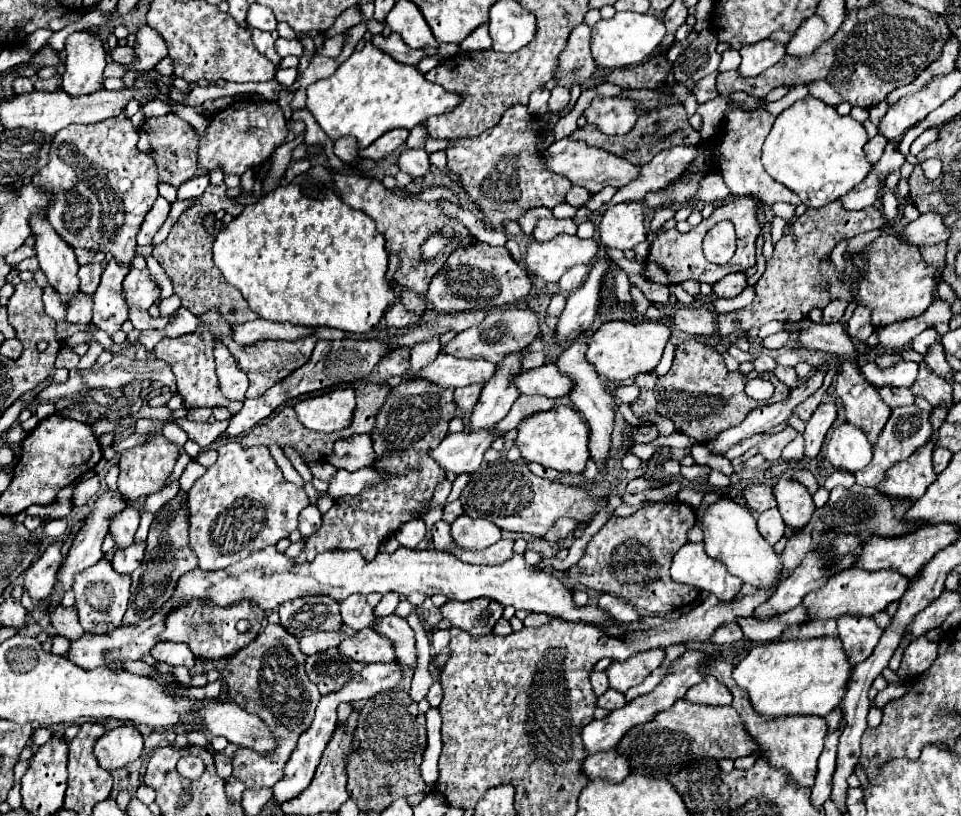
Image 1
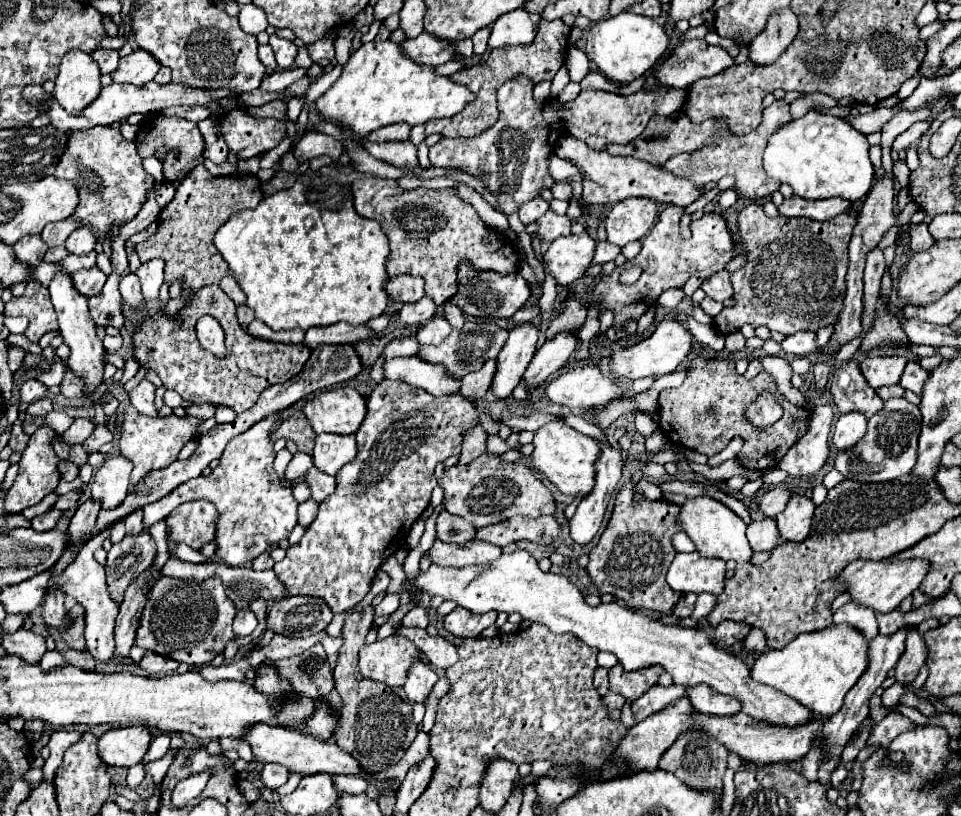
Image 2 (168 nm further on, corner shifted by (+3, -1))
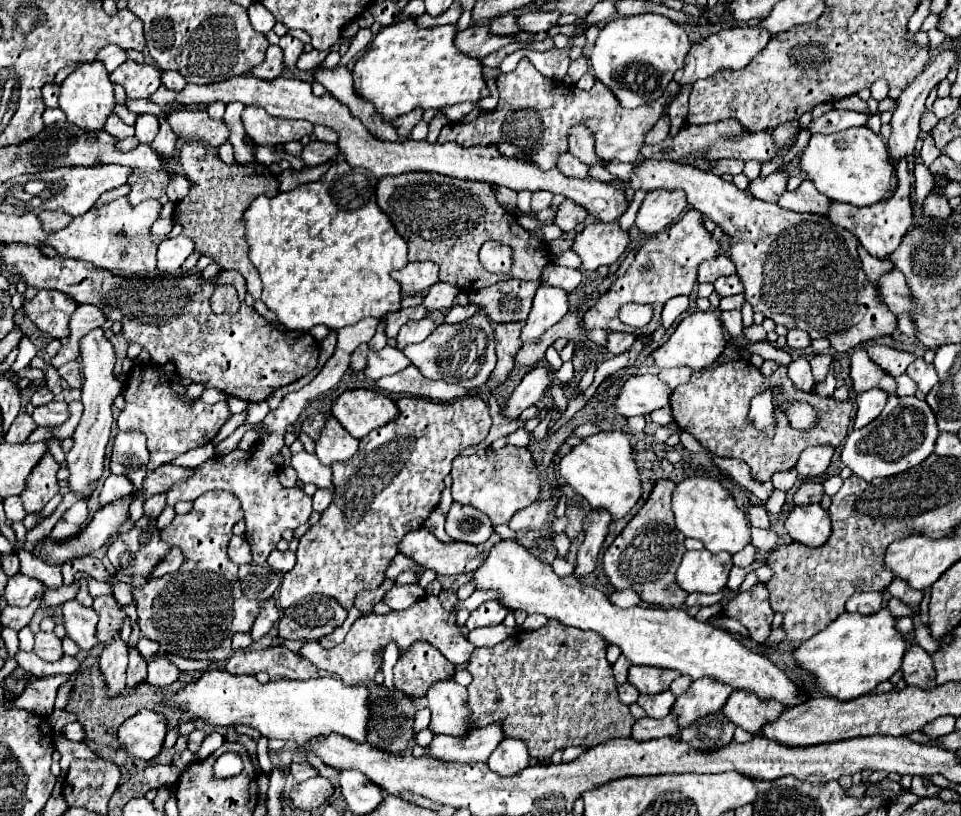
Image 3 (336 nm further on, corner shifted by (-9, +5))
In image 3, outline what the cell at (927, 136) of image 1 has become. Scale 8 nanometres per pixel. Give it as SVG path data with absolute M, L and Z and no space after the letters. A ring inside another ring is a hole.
M916 163L914 167L914 197L916 197L916 205L924 205L926 195L930 193L930 189L934 187L934 179L928 171L928 167L924 163Z

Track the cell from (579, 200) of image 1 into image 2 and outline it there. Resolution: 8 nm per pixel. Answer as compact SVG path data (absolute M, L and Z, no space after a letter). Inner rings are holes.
M556 181L556 183L552 185L552 195L554 195L556 199L564 199L564 201L568 201L568 199L572 197L572 187L566 185L564 181Z

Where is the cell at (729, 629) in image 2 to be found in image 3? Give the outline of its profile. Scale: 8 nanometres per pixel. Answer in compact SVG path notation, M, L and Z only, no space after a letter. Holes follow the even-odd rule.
M756 583L752 591L734 595L726 605L726 615L738 619L756 643L764 643L770 633L774 611L768 605L768 591L762 583Z

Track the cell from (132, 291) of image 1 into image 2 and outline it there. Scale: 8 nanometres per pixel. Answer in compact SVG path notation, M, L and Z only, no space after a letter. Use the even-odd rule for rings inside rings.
M150 259L148 263L142 263L142 267L136 271L142 283L142 295L146 299L156 299L158 289L164 283L164 261L162 259Z

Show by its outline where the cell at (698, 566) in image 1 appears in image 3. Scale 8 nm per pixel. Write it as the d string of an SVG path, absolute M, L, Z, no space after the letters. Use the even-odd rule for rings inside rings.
M686 551L682 563L676 571L678 585L688 593L718 593L728 583L728 573L732 569L730 553L710 553L702 551Z

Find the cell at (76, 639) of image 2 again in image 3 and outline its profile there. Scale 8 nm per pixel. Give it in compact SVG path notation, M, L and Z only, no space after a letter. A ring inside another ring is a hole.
M108 595L96 597L92 603L92 609L100 615L100 621L96 627L96 639L102 645L106 645L112 639L112 635L122 629L122 619L126 617L126 613L118 607L116 599Z

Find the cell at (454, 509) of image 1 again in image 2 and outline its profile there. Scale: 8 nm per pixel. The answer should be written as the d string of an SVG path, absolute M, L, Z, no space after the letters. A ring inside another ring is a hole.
M440 511L436 519L436 539L444 543L458 543L464 545L474 539L476 527L462 517L456 517L448 511Z

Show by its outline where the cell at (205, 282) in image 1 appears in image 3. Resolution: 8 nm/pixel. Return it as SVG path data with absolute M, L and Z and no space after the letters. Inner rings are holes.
M186 143L180 151L180 163L190 181L190 191L174 205L174 223L180 223L182 235L194 241L196 253L212 257L222 271L240 271L246 281L247 291L255 300L260 300L261 279L248 259L242 213L258 195L274 197L278 193L278 181L274 179L270 167L254 161L244 165L226 165L218 157L216 149L200 143Z

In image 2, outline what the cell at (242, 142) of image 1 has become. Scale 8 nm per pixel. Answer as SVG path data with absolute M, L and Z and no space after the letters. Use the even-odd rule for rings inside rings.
M234 109L220 117L222 135L232 153L250 159L274 149L286 137L286 123L276 119L254 119L242 109Z

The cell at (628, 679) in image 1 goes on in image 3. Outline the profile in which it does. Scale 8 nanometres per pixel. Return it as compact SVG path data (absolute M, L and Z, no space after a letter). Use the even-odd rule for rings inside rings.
M630 667L628 683L632 683L640 693L654 695L666 691L670 683L678 677L678 671L672 669L654 669L654 667Z

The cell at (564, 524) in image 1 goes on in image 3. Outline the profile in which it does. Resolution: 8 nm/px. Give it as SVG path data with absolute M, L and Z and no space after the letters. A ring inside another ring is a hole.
M536 501L524 509L520 509L510 519L512 531L528 531L528 529L542 529L552 513L552 501Z

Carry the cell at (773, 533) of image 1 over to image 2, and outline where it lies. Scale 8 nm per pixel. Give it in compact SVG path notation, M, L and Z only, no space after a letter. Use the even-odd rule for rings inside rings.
M766 517L762 521L752 521L748 525L746 537L752 551L770 551L780 541L780 535L776 531L776 521L772 517Z

